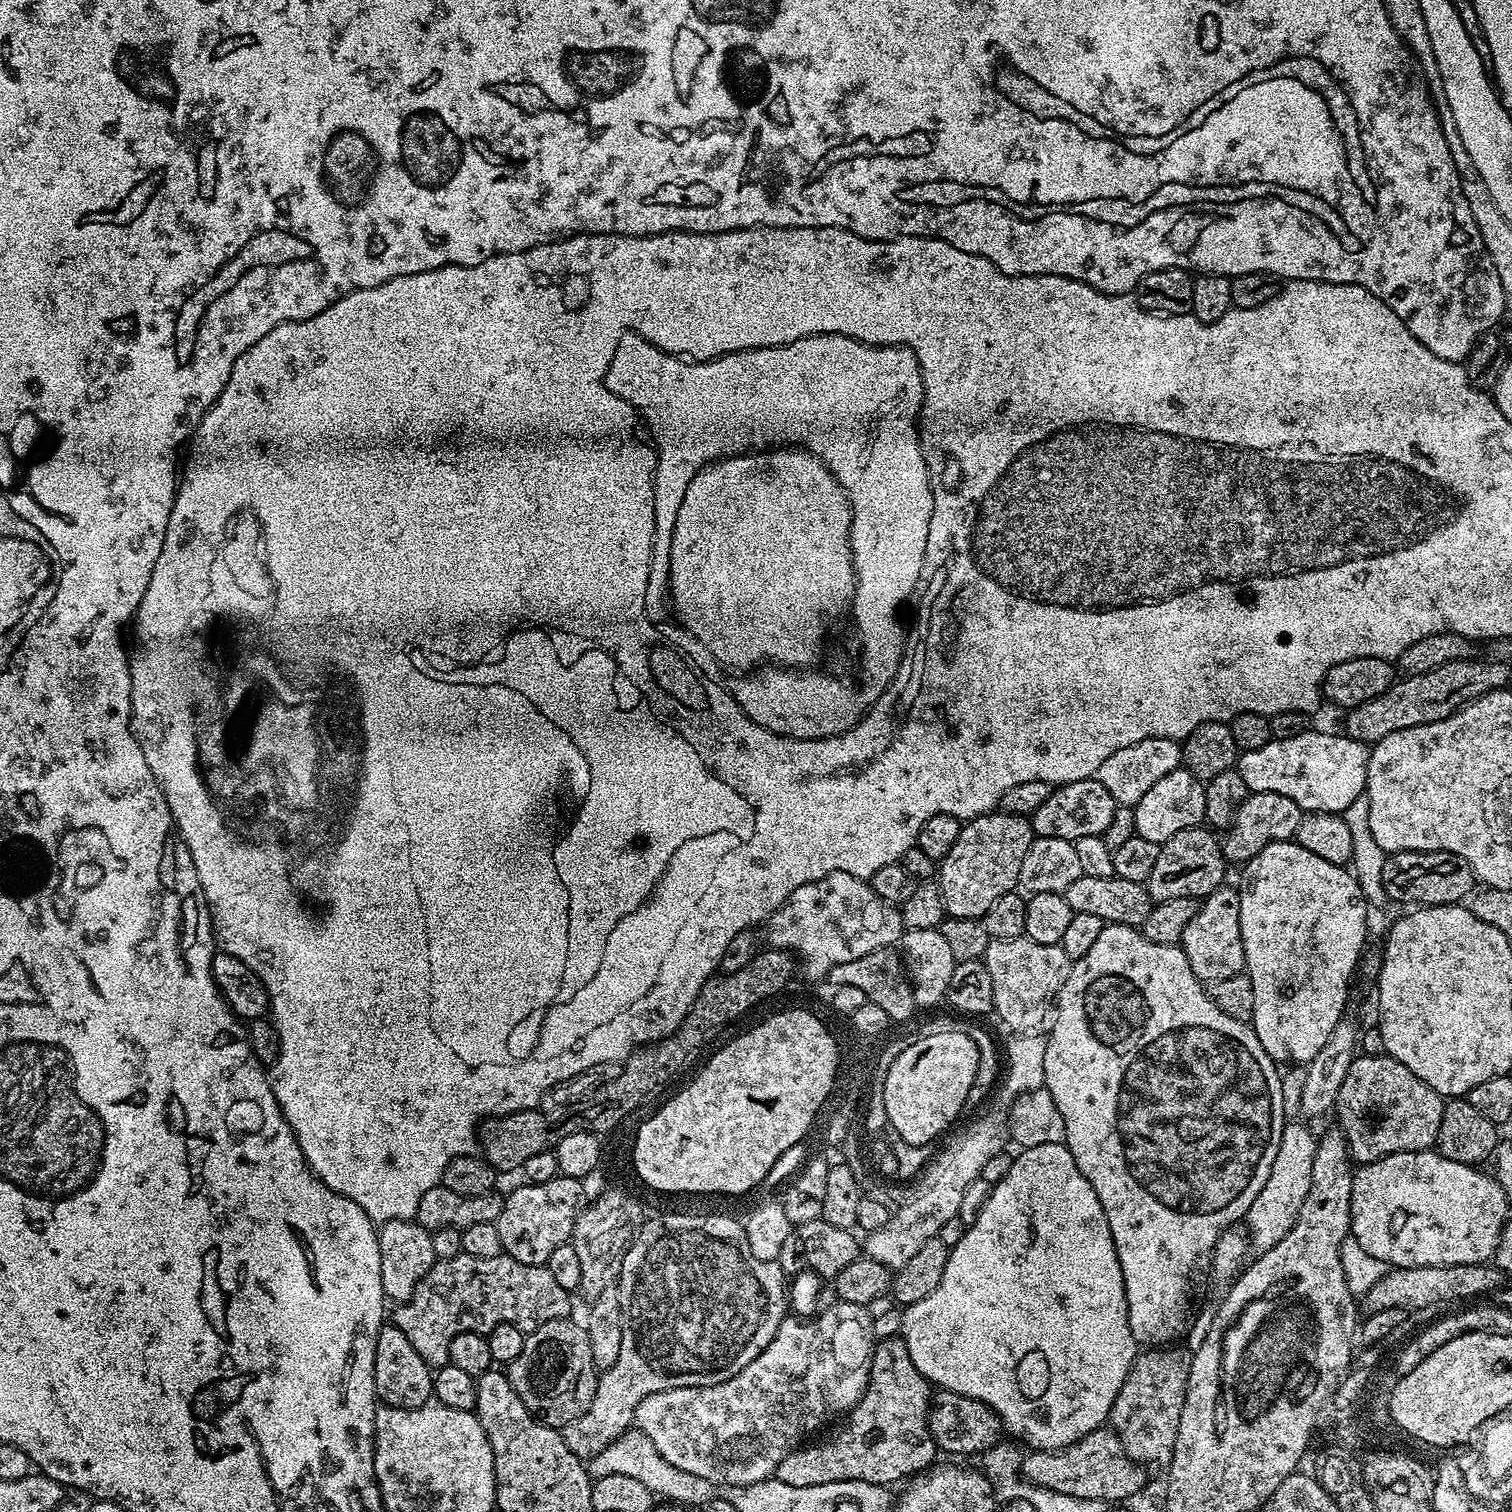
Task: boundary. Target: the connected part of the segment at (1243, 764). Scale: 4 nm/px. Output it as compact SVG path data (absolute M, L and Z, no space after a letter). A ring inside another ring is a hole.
M1309 730L1298 734L1298 738L1282 738L1271 740L1258 750L1240 752L1238 771L1242 782L1246 782L1249 793L1273 792L1286 794L1286 798L1294 798L1298 806L1305 812L1338 812L1343 813L1354 802L1354 798L1365 795L1368 786L1368 754L1369 745L1360 744L1346 734L1335 736L1332 732L1315 732Z

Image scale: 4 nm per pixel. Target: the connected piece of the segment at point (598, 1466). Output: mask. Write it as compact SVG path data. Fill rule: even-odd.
M631 1428L616 1439L610 1446L602 1450L601 1454L596 1455L586 1464L590 1480L597 1480L608 1474L625 1474L626 1477L635 1478L653 1495L665 1499L675 1498L677 1501L696 1500L703 1502L718 1498L720 1492L716 1492L716 1484L709 1479L698 1478L697 1475L687 1474L687 1472L678 1470L676 1466L671 1466L666 1458L658 1454L654 1447L654 1442L647 1438L646 1434L637 1428ZM673 1494L675 1496L673 1496Z

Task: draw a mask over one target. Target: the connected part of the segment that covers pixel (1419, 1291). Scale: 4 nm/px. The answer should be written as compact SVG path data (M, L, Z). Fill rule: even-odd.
M1491 1263L1463 1264L1462 1266L1418 1266L1417 1268L1392 1268L1381 1278L1366 1297L1369 1309L1390 1310L1391 1308L1436 1308L1439 1304L1452 1304L1455 1300L1468 1302L1471 1296L1483 1292L1495 1293L1502 1284L1502 1273Z

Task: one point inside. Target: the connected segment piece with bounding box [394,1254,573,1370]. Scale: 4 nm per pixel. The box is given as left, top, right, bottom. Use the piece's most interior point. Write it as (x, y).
(462, 1294)

